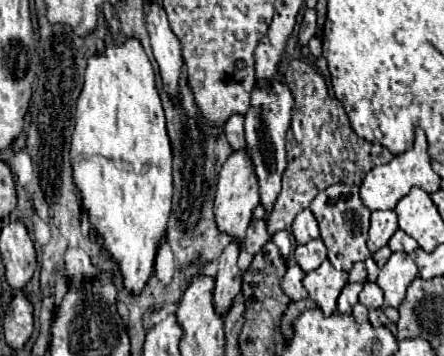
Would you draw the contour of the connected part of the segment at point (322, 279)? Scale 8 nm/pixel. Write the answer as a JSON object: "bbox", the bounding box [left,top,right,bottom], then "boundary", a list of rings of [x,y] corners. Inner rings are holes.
{"bbox":[305,261,347,315],"boundary":[[[323,261],[315,271],[305,275],[305,289],[309,299],[313,299],[325,315],[333,315],[337,311],[337,297],[347,283],[347,273],[335,269],[329,261]]]}

